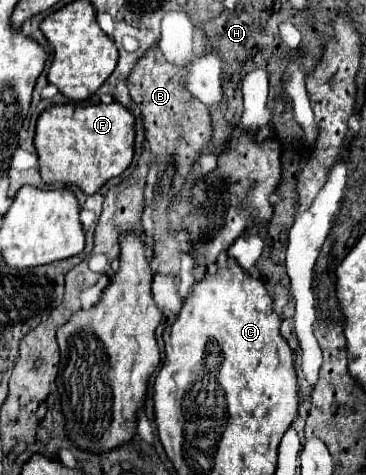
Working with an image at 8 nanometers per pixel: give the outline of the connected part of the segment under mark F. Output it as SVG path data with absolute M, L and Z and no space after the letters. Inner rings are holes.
M121 104L53 106L37 118L35 150L39 156L39 174L45 184L63 182L81 188L87 196L95 194L107 180L119 176L133 158L133 114Z

